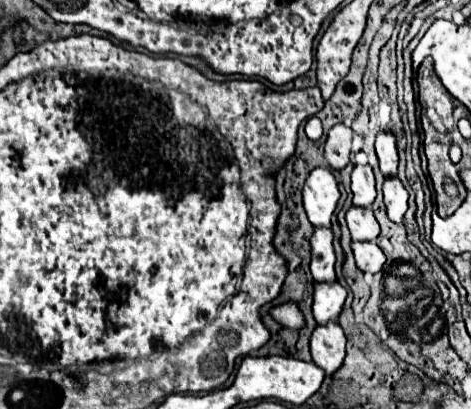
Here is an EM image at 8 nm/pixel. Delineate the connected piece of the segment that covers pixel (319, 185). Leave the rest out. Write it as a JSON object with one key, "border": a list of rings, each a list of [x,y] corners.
{"border":[[[315,167],[303,185],[303,207],[315,227],[331,227],[331,215],[339,201],[339,187],[333,173]]]}

